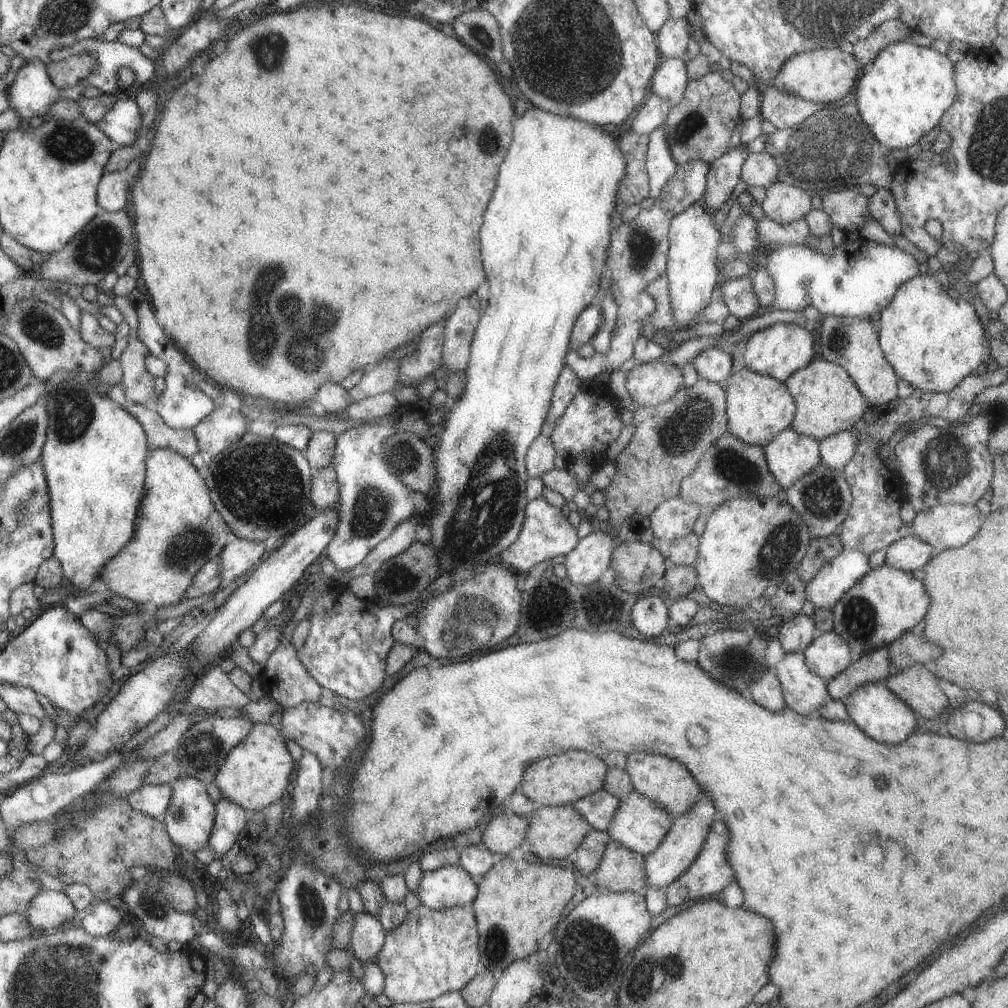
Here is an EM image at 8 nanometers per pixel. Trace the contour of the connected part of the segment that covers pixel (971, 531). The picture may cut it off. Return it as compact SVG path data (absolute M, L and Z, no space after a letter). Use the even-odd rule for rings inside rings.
M940 503L917 512L909 534L932 544L935 552L964 546L982 528L983 519L975 505Z

